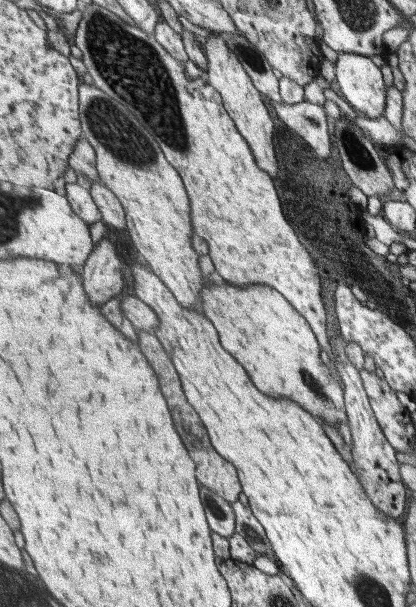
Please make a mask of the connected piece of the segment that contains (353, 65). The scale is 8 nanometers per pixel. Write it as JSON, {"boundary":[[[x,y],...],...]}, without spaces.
{"boundary":[[[340,52],[336,63],[336,78],[348,103],[371,119],[386,112],[388,87],[384,74],[368,56]]]}

